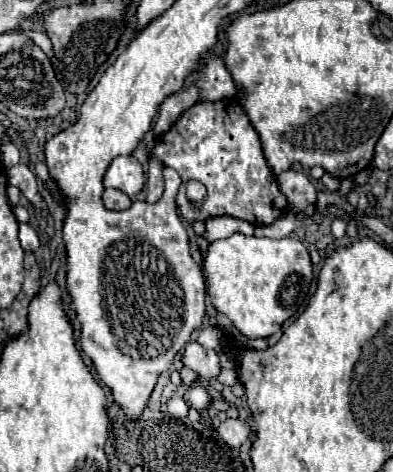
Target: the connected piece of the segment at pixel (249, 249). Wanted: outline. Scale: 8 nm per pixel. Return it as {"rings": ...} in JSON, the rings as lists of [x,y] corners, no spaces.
{"rings":[[[233,233],[207,247],[203,259],[207,293],[215,309],[227,315],[233,325],[251,339],[269,337],[295,313],[297,295],[305,295],[313,279],[311,257],[299,239],[267,239]]]}

